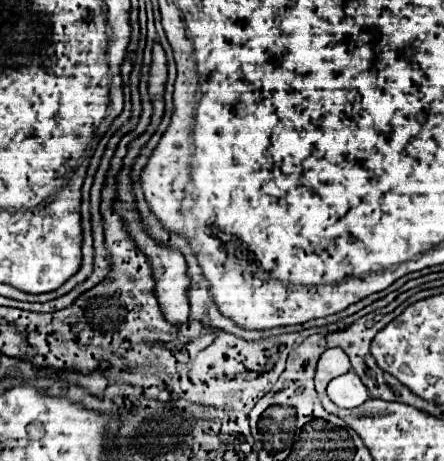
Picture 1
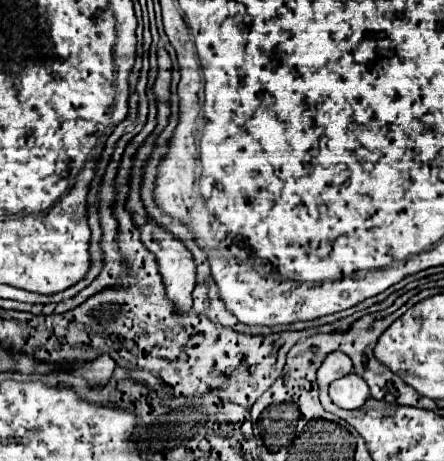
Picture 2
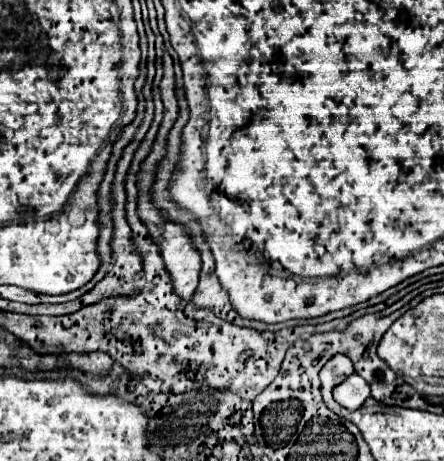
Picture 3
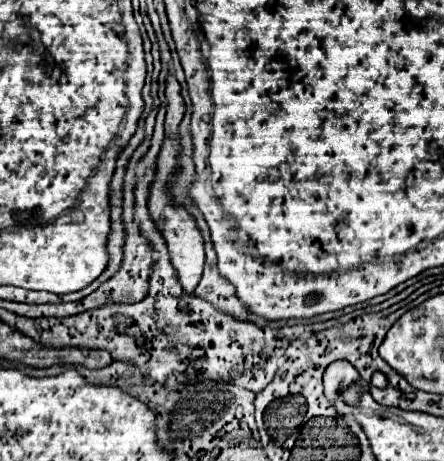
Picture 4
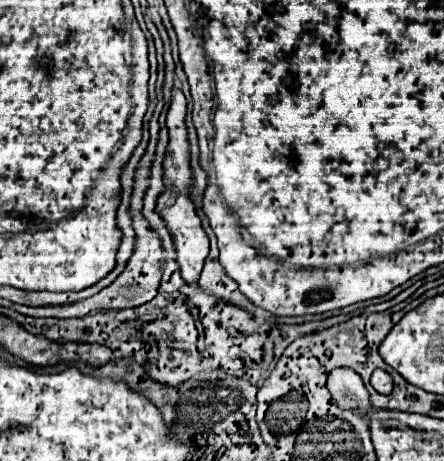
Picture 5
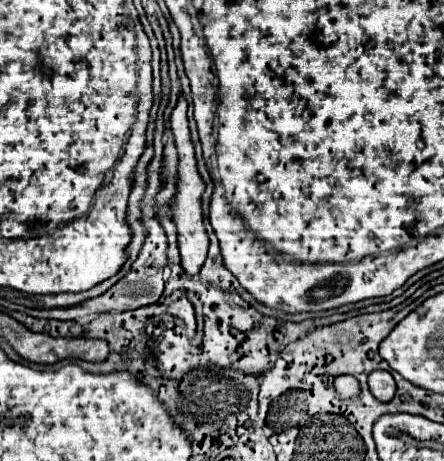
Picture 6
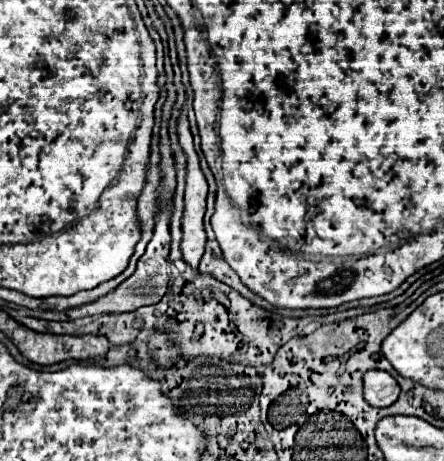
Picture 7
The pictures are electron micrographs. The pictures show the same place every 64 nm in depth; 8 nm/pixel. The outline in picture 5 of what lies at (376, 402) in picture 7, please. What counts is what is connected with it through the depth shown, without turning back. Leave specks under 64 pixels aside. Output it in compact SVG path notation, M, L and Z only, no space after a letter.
M374 370L370 384L372 384L374 390L380 392L380 394L388 394L388 392L392 390L392 378L390 378L390 374L384 372L384 370Z

